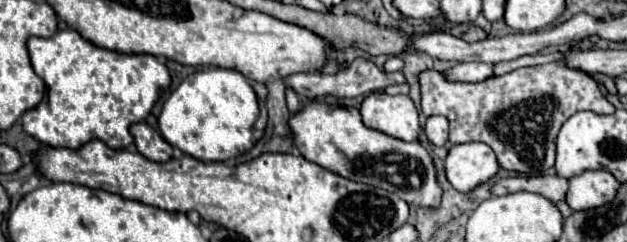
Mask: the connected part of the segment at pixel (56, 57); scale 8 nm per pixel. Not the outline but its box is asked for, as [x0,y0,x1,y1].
[22,29,170,149]

